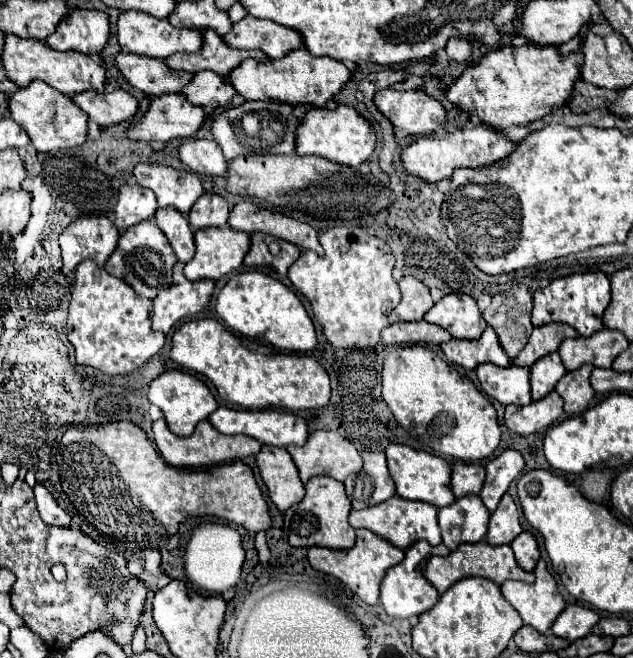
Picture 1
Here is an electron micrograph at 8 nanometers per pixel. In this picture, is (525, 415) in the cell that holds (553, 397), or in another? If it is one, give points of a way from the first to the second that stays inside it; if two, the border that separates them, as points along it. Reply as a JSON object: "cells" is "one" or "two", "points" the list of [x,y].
{"cells":"one","points":[[536,417]]}

